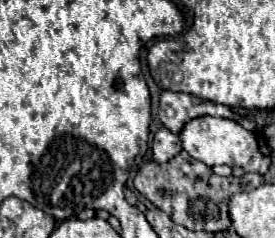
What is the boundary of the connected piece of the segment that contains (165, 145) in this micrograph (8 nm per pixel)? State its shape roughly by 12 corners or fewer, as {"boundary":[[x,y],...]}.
{"boundary":[[169,129],[153,139],[153,159],[167,163],[181,151],[181,139]]}

